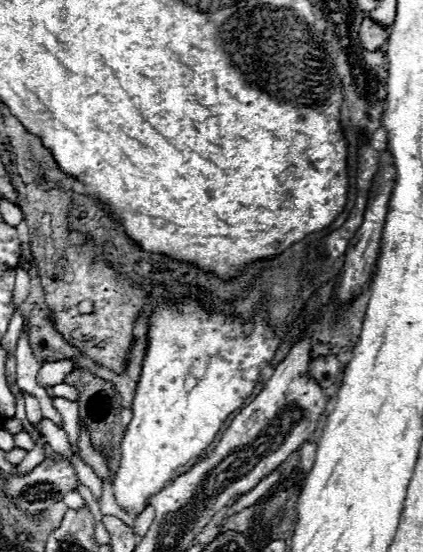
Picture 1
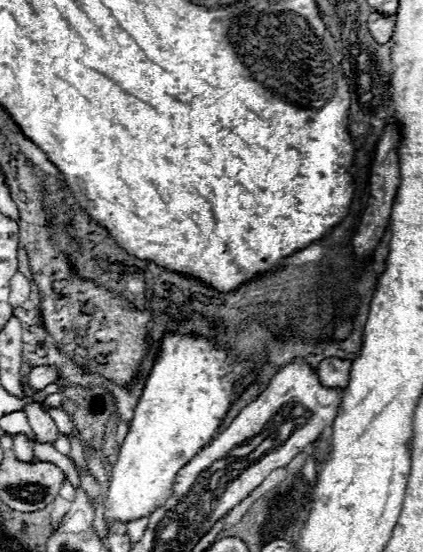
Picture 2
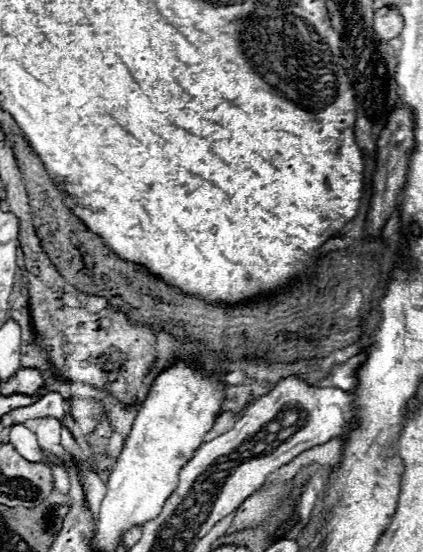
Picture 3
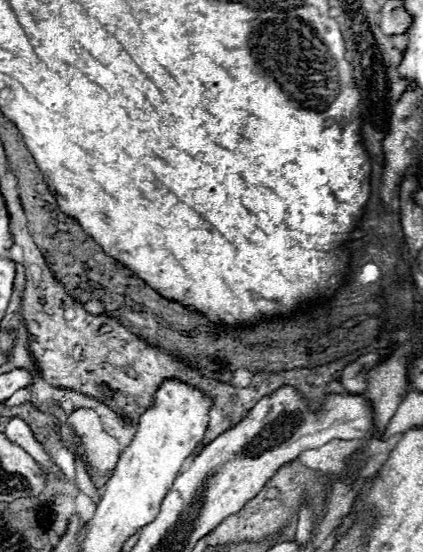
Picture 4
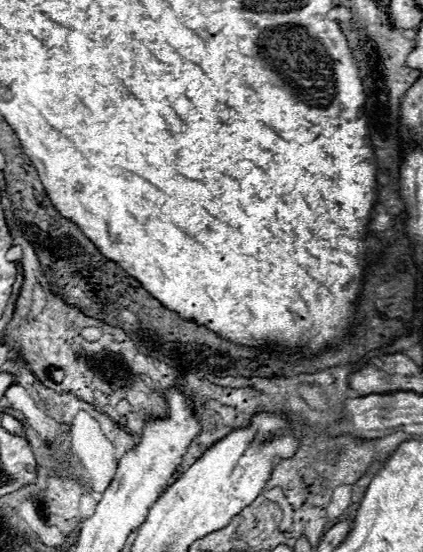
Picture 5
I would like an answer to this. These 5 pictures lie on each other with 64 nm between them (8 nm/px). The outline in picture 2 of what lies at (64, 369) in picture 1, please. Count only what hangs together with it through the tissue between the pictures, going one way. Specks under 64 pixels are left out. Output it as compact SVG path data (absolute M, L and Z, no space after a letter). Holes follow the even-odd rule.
M36 366L30 374L28 374L28 384L36 390L42 390L46 388L48 384L54 384L58 382L60 378L60 370L54 368L54 366Z

